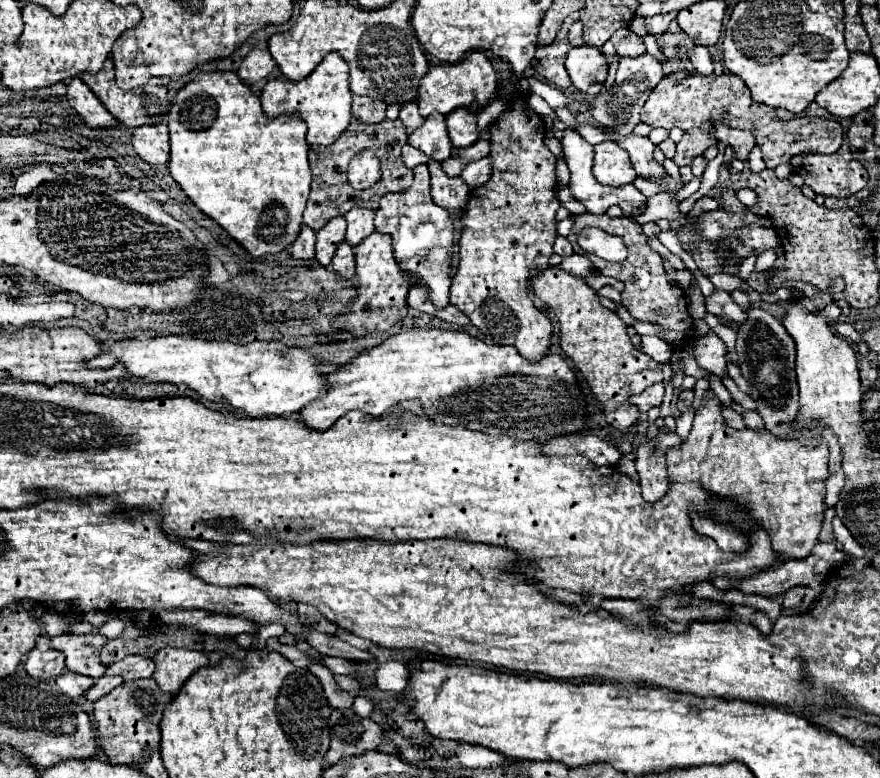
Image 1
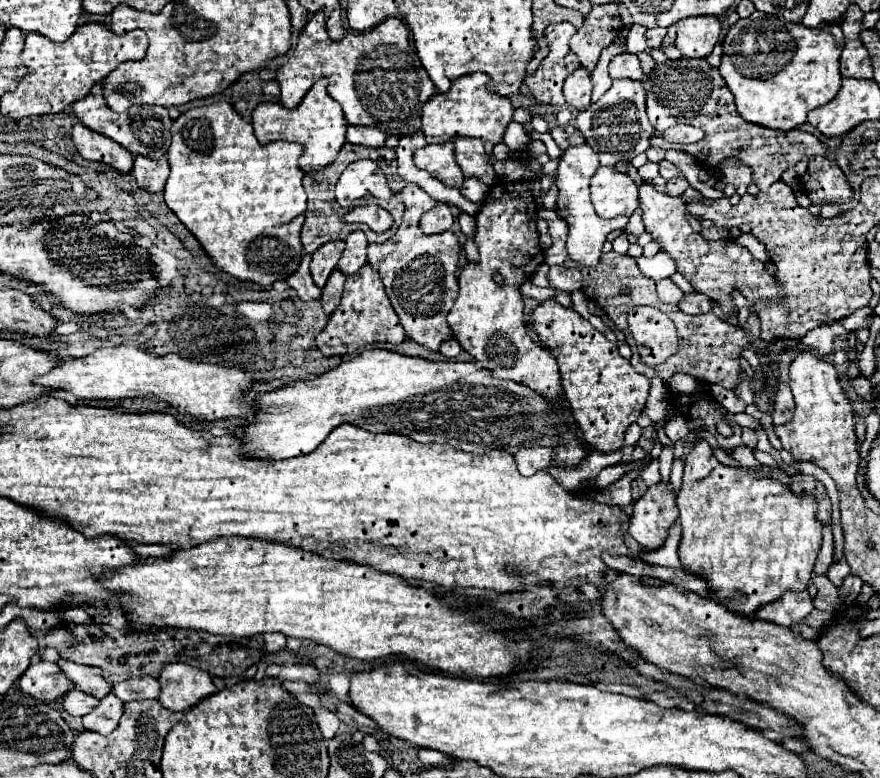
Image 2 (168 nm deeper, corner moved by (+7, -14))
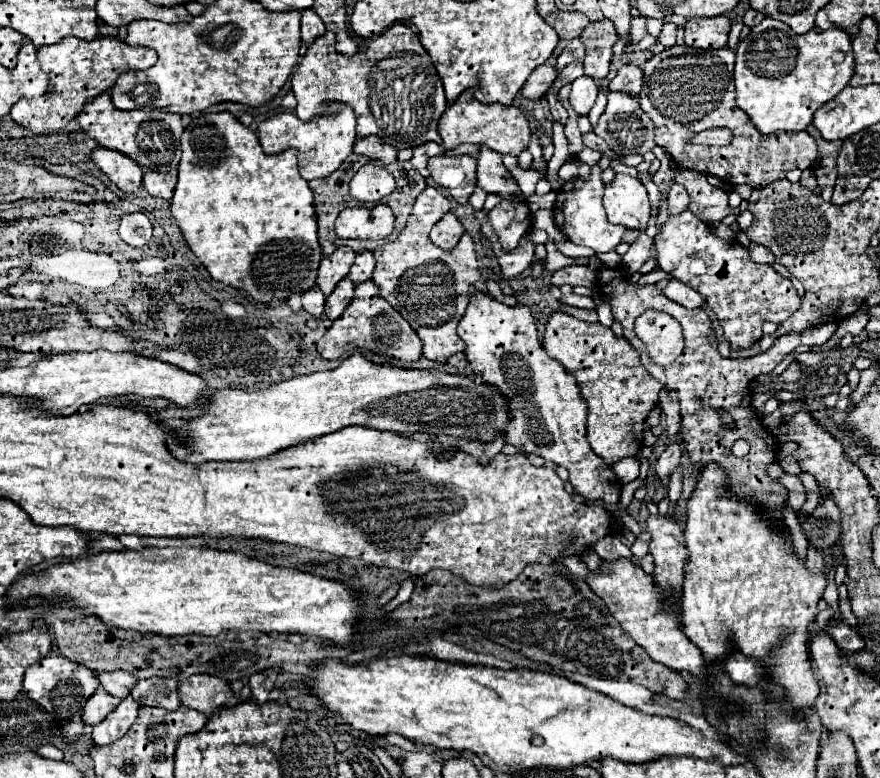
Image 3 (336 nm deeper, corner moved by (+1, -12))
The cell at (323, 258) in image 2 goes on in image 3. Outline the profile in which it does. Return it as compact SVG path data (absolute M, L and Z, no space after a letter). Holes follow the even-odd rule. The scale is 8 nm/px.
M339 246L331 256L323 256L317 276L317 286L323 290L325 296L333 292L339 280L343 280L349 272L349 266L353 264L355 252L347 246Z

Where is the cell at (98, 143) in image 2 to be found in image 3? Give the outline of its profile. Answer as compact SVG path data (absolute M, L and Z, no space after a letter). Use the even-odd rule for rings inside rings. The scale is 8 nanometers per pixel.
M97 146L91 152L91 158L109 176L109 180L115 182L123 192L137 192L141 188L143 168L135 164L135 160L131 160L129 156L117 150Z

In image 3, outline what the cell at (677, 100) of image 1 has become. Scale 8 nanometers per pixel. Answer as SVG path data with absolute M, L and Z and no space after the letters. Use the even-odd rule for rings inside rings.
M673 46L661 54L655 54L643 66L643 88L639 92L639 104L649 112L657 136L655 142L661 146L681 168L699 170L713 174L729 184L749 184L753 188L765 188L775 180L785 178L789 170L809 168L817 158L817 144L805 130L801 132L777 132L765 136L749 122L749 116L735 104L733 86L733 64L735 52L729 48L701 52L695 48ZM671 52L687 52L673 56ZM723 126L733 132L729 146L695 146L687 144L695 132Z

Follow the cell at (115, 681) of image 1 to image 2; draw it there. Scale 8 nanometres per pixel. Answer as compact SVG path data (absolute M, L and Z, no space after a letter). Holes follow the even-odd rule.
M107 694L93 712L83 716L83 726L85 730L97 730L97 734L111 734L111 730L119 724L121 714L123 702L115 698L115 694Z

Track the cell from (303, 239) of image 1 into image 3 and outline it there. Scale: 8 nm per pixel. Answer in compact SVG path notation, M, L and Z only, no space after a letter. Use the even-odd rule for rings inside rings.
M313 286L311 290L303 292L301 294L301 302L303 302L303 308L313 314L313 316L323 316L323 306L325 306L325 294Z

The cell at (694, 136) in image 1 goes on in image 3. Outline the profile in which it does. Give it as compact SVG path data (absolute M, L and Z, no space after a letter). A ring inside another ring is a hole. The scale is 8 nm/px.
M673 184L669 190L669 214L683 212L689 204L689 194L681 184Z

